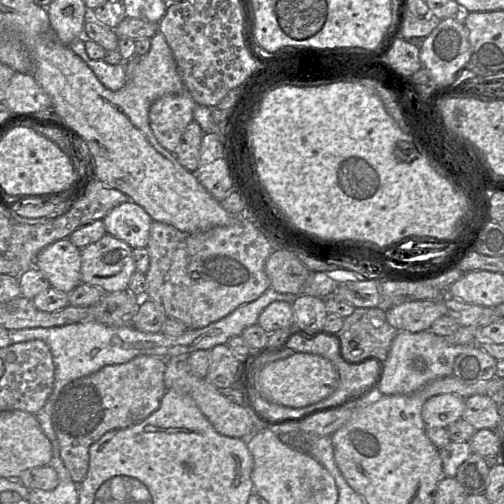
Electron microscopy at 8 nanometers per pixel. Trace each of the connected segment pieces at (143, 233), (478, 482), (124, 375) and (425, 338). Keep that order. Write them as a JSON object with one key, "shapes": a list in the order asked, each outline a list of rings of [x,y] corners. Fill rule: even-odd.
{"shapes":[[[[132,201],[118,205],[103,218],[106,233],[124,241],[132,249],[147,246],[152,222],[153,220],[149,214],[140,205]]],[[[472,453],[459,467],[455,478],[467,495],[484,494],[488,486],[490,468],[478,453]]],[[[140,355],[122,364],[107,365],[88,376],[66,384],[52,412],[52,425],[60,448],[60,457],[72,480],[80,484],[89,468],[89,448],[106,432],[127,428],[146,419],[157,410],[166,392],[166,359]]],[[[429,330],[421,332],[398,331],[392,341],[388,357],[381,363],[382,376],[377,394],[408,395],[418,391],[433,380],[453,375],[454,361],[466,347],[467,345],[453,344],[449,342],[448,338]],[[415,358],[424,360],[424,371],[417,371],[412,368],[412,361]]]]}

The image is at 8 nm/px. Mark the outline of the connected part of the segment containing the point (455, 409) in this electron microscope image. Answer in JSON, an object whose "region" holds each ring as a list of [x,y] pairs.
{"region":[[[446,393],[430,397],[424,403],[421,415],[426,427],[447,428],[462,418],[464,410],[464,398]]]}

